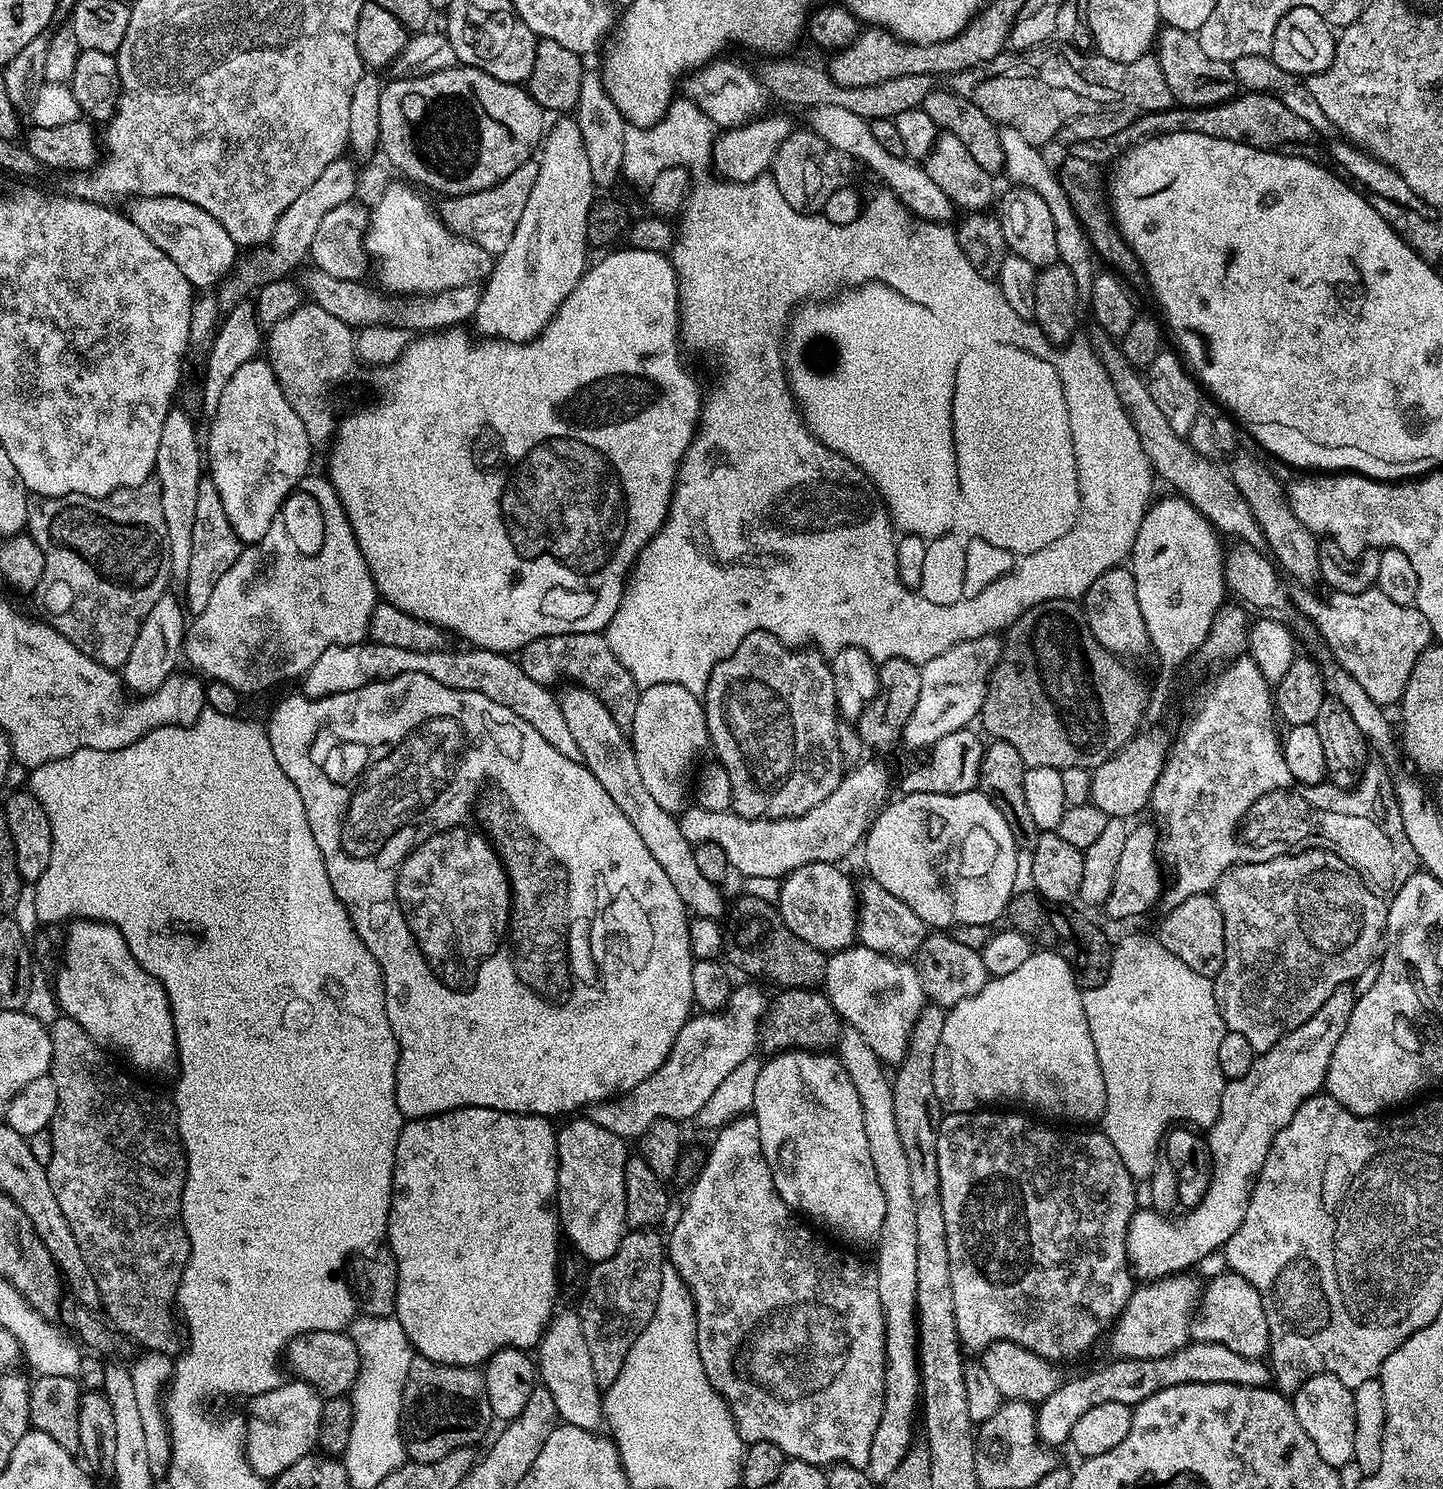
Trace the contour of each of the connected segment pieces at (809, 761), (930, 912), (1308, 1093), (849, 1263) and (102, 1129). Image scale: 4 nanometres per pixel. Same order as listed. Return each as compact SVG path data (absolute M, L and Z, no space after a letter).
M758 631L746 634L746 638L742 638L738 650L734 650L734 654L730 654L730 658L726 658L722 662L718 662L718 666L714 666L702 697L702 703L704 705L704 717L708 723L708 738L711 747L713 749L716 747L715 759L727 770L730 778L731 811L735 812L736 815L751 820L789 820L792 816L801 816L814 810L814 806L818 806L818 802L830 798L830 794L834 794L842 775L838 738L836 737L838 709L836 707L832 666L819 651L790 648L781 642L779 636L772 636L768 632Z
M944 790L910 792L901 795L899 797L901 800L894 801L889 808L887 806L881 807L862 841L864 860L868 863L867 875L878 881L886 890L890 890L890 894L894 894L894 898L906 902L906 906L910 906L910 910L914 910L914 914L918 914L918 918L922 918L925 925L932 927L933 924L936 927L933 929L949 930L962 923L995 925L995 920L1000 915L1002 917L1005 915L1014 895L1014 870L1018 870L1017 842L1010 834L1010 826L1006 826L1006 818L1002 818L1002 814L983 792L979 790L960 790L955 793L957 796L947 796L948 794Z
M1351 987L1335 988L1322 1002L1322 1006L1302 1026L1298 1026L1290 1034L1286 1034L1270 1050L1259 1053L1256 1061L1242 1074L1242 1078L1228 1080L1224 1086L1222 1102L1218 1110L1218 1118L1206 1132L1206 1143L1210 1157L1209 1186L1205 1196L1193 1208L1187 1209L1177 1220L1168 1220L1165 1213L1151 1207L1141 1207L1130 1218L1130 1226L1126 1234L1126 1250L1133 1277L1140 1282L1163 1280L1166 1276L1187 1273L1195 1269L1202 1258L1219 1253L1224 1243L1231 1238L1234 1230L1242 1224L1248 1205L1248 1193L1260 1167L1266 1160L1266 1154L1277 1134L1288 1125L1290 1118L1302 1106L1302 1102L1317 1095L1324 1088L1324 1079L1330 1066L1330 1058L1334 1054L1334 1046L1338 1046L1338 1038L1342 1030L1346 1030L1346 1022L1352 1020L1354 992Z
M745 1114L737 1116L731 1123L726 1124L715 1133L716 1136L712 1140L712 1149L708 1152L708 1157L704 1160L704 1165L700 1168L700 1173L696 1176L696 1181L692 1184L692 1193L688 1196L688 1201L684 1204L684 1209L680 1212L680 1217L676 1220L676 1225L672 1228L672 1233L666 1236L666 1256L667 1259L678 1270L678 1274L682 1278L682 1282L686 1282L686 1286L692 1295L692 1301L696 1307L696 1345L698 1346L698 1354L702 1358L702 1366L706 1370L706 1378L710 1378L712 1385L720 1391L721 1398L728 1403L732 1410L732 1417L736 1423L738 1434L744 1439L745 1445L757 1444L758 1442L774 1442L774 1446L778 1446L784 1451L785 1457L801 1460L807 1464L815 1464L817 1466L831 1466L837 1462L849 1464L855 1468L867 1469L868 1459L870 1458L870 1442L874 1442L874 1430L878 1430L878 1422L882 1416L882 1406L884 1405L884 1311L882 1310L882 1302L878 1298L878 1278L876 1277L876 1269L871 1263L868 1264L864 1260L859 1260L856 1256L851 1256L848 1252L843 1252L840 1248L835 1248L832 1244L827 1244L820 1236L815 1236L809 1225L792 1209L786 1206L786 1202L782 1202L782 1198L778 1194L778 1190L774 1186L774 1178L770 1174L770 1166L766 1166L766 1158L762 1154L756 1135L756 1122L751 1115Z
M63 1014L57 1015L57 1017L57 1020L48 1028L52 1043L50 1075L54 1082L54 1090L58 1090L58 1106L50 1125L54 1154L50 1154L50 1162L46 1165L50 1190L54 1190L54 1198L58 1198L58 1206L62 1206L62 1214L74 1234L74 1242L78 1242L78 1250L82 1250L82 1258L86 1258L86 1266L90 1266L90 1274L94 1274L94 1282L98 1282L101 1286L103 1311L112 1312L117 1326L129 1328L136 1340L142 1339L145 1332L145 1342L152 1344L156 1340L155 1332L160 1331L162 1339L172 1340L176 1336L176 1324L168 1315L174 1312L176 1287L180 1284L188 1255L192 1253L192 1247L184 1229L184 1221L180 1218L180 1193L184 1191L186 1157L184 1143L180 1140L173 1101L169 1097L167 1100L164 1096L155 1096L150 1089L135 1084L126 1073L119 1072L104 1057L106 1055L105 1049L96 1041L91 1040L86 1034L86 1030L82 1030L82 1026L78 1026L78 1022L74 1022L69 1016Z

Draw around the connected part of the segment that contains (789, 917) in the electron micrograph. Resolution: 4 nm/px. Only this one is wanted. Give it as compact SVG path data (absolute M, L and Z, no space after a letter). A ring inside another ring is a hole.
M822 862L807 864L783 877L780 886L780 917L798 938L825 954L853 947L857 939L858 892L854 880L852 884L840 866Z

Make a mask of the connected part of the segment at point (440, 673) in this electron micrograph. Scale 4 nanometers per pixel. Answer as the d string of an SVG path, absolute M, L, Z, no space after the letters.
M371 642L333 646L328 649L327 659L340 664L339 691L350 692L354 688L363 688L377 680L392 680L407 672L426 674L426 678L434 678L434 682L442 682L442 686L457 688L463 692L481 692L494 702L506 706L522 722L530 722L558 754L566 754L566 758L580 760L578 742L574 742L574 734L570 734L570 726L566 726L566 718L560 709L559 699L551 696L545 685L534 682L524 673L519 663L512 661L511 655L502 652L491 652L485 648L469 647L468 652L419 652L418 650L402 650L398 646L382 646Z

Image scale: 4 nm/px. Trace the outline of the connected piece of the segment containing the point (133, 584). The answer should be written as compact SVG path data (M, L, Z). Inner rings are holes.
M149 478L133 488L119 488L108 496L37 496L29 495L28 498L28 527L27 535L38 542L40 549L44 551L44 608L49 612L50 623L57 632L62 633L69 642L82 654L86 654L91 660L97 660L105 668L119 669L128 661L130 650L140 633L140 627L144 625L145 618L150 614L154 602L158 602L169 591L170 561L168 559L168 535L166 534L166 518L162 518L162 490L160 483L155 478Z

